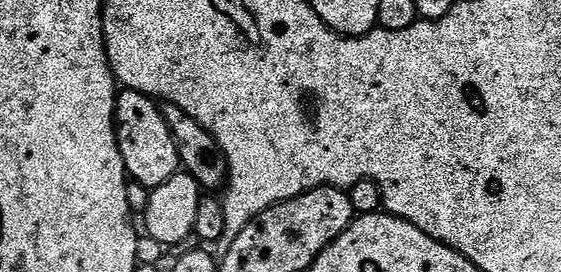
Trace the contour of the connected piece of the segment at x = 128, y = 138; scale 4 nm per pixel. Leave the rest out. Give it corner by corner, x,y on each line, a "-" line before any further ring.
126,89
118,92
115,101
115,136
127,174
134,182
154,189
165,185
165,181
169,181
169,177
173,177
180,170
173,133
165,121
160,104
150,95

